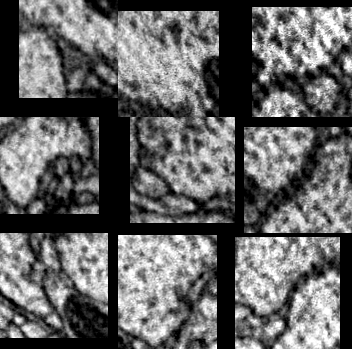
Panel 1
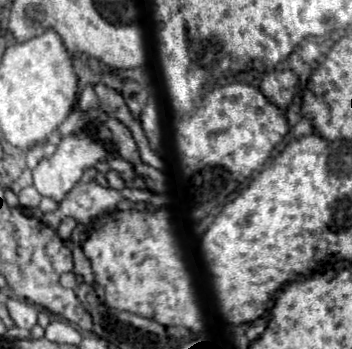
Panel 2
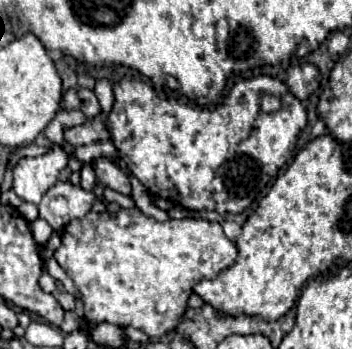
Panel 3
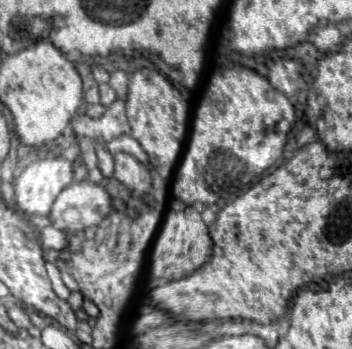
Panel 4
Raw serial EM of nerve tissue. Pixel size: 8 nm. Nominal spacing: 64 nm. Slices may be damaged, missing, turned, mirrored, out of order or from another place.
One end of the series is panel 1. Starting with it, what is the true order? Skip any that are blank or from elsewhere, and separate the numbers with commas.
1, 2, 3, 4

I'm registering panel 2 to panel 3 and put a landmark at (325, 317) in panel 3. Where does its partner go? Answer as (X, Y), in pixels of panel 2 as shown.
(303, 321)

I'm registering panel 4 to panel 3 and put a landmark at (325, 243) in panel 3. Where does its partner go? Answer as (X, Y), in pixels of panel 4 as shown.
(316, 249)

